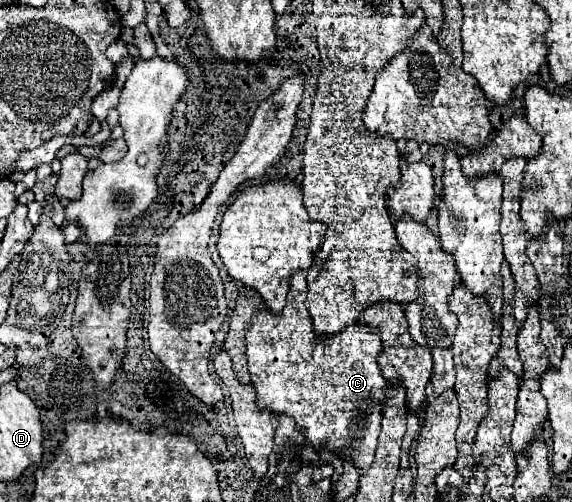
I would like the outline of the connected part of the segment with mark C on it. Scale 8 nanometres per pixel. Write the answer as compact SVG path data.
M295 270L291 276L287 304L279 314L273 314L259 302L255 316L247 324L247 360L251 382L257 390L259 408L269 408L273 414L287 414L295 418L297 426L305 432L307 444L321 448L327 446L331 452L339 452L343 458L353 460L361 474L365 474L375 458L379 424L381 424L381 400L385 398L385 378L381 376L377 356L381 354L381 338L377 330L369 324L357 322L357 326L347 326L341 334L319 336L313 334L313 324L307 312L307 282L305 272Z

